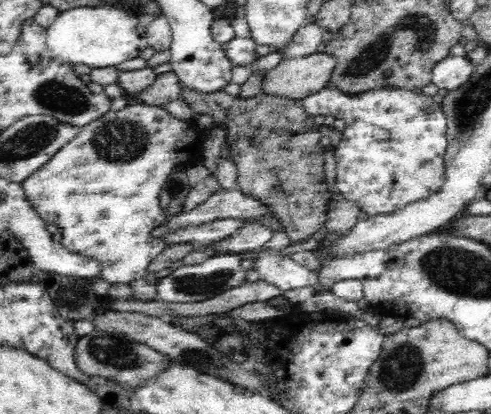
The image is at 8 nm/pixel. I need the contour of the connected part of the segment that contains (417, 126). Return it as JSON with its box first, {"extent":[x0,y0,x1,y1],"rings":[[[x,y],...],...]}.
{"extent":[306,87,447,216],"rings":[[[324,87],[310,94],[306,105],[307,113],[312,117],[332,114],[334,118],[342,118],[340,142],[335,146],[336,186],[340,193],[360,207],[366,216],[398,210],[409,202],[432,194],[445,181],[447,118],[432,97],[400,88],[376,88],[354,96]]]}

